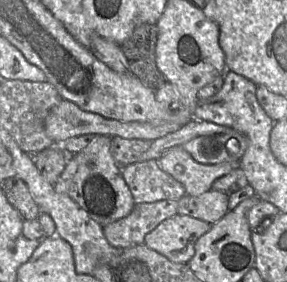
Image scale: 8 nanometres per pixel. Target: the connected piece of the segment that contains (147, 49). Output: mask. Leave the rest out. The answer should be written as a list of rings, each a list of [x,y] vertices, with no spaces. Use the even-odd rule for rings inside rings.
[[[142,24],[121,44],[128,72],[153,89],[167,82],[156,65],[157,24]]]

